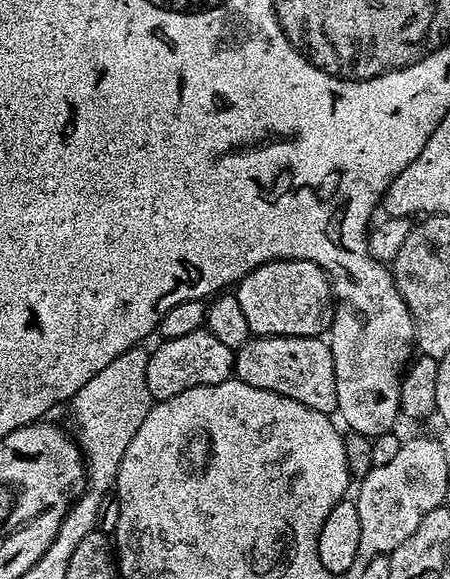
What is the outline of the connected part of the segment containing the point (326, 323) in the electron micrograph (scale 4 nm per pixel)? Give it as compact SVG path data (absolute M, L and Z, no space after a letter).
M280 260L260 264L236 283L240 308L248 320L251 335L304 336L325 335L334 323L336 299L326 271L308 260Z

